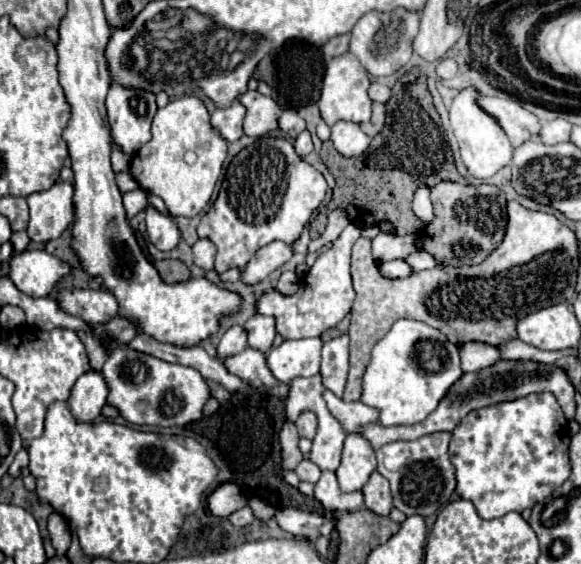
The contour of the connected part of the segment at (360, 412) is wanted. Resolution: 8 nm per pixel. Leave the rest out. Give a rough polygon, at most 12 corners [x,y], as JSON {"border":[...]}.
{"border":[[324,392],[330,414],[346,434],[376,422],[376,410]]}

